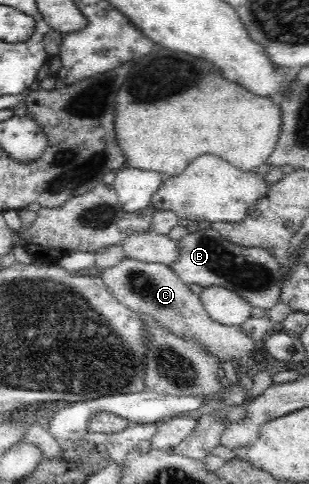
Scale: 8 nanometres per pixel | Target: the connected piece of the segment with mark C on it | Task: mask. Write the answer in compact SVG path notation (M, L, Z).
M126 257L116 266L100 270L99 275L116 301L133 312L150 315L173 335L181 339L194 339L222 362L231 359L241 367L253 367L257 363L253 338L247 336L239 326L228 326L211 319L200 297L169 266Z

